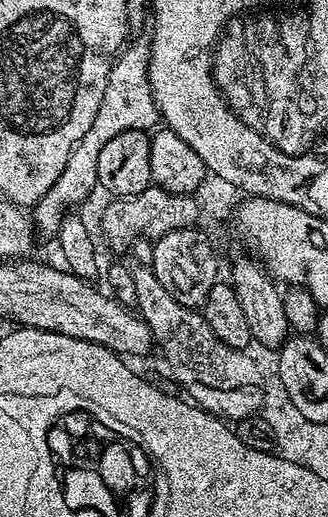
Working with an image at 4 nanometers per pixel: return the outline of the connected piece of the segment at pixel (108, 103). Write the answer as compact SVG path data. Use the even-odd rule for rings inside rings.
M143 35L136 36L135 39L136 41L132 40L111 64L109 83L105 83L105 96L101 98L101 107L97 107L97 116L93 118L89 131L85 131L85 135L81 135L81 139L73 147L69 159L65 162L65 171L57 175L57 183L53 183L53 187L49 187L49 191L45 191L43 198L33 207L33 225L40 234L43 232L45 236L54 238L58 234L62 220L76 208L74 205L86 202L91 197L99 183L97 155L101 155L109 139L121 135L121 131L151 131L160 124L159 108L153 99L147 74L151 43Z

